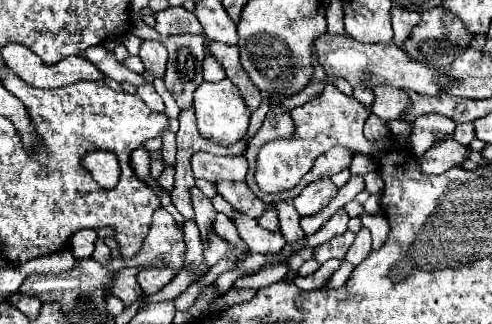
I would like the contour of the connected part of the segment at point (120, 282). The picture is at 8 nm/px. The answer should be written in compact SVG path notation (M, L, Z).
M126 267L122 271L118 271L114 275L114 281L112 281L112 289L110 293L120 297L124 301L124 305L132 305L134 301L138 301L144 293L140 289L140 285L136 283L136 275L146 269L146 267Z

